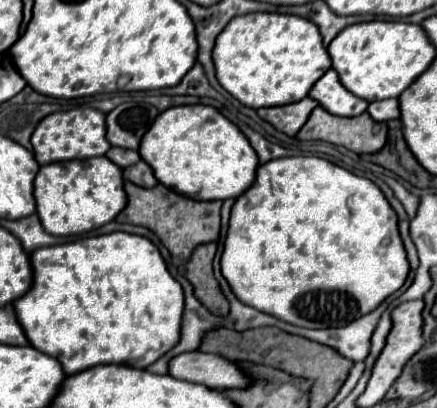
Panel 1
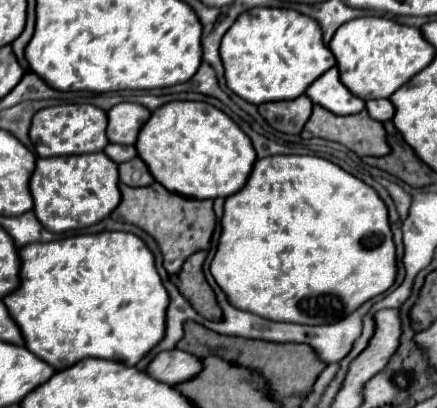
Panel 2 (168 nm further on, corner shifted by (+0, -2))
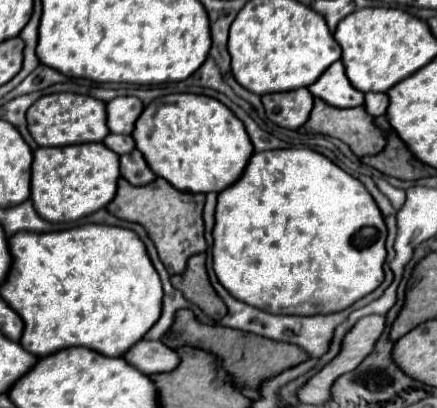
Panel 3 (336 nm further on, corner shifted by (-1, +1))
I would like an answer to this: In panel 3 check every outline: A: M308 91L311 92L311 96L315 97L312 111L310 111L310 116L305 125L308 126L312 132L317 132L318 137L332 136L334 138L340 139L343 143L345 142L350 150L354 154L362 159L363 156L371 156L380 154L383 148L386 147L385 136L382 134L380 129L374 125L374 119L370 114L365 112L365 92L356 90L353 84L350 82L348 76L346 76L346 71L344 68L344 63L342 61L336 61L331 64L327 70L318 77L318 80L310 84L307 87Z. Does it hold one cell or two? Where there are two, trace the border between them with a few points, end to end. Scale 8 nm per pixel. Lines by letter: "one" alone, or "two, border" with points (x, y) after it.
A: two, border (315, 97), (338, 107), (363, 105)

